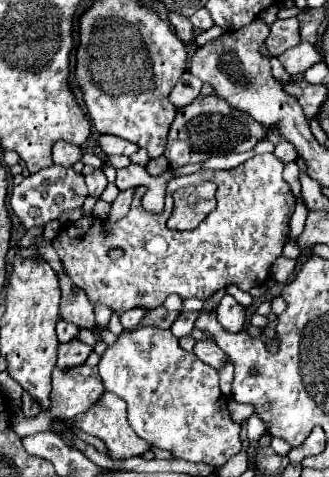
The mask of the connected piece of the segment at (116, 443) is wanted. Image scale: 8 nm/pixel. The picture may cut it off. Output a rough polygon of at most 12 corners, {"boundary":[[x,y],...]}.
{"boundary":[[110,391],[74,417],[102,439],[116,461],[142,455],[148,441],[132,433],[124,401]]}

